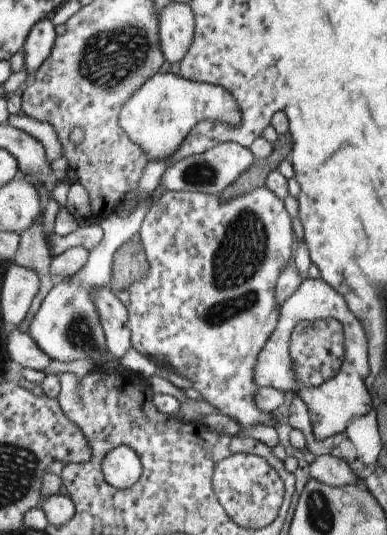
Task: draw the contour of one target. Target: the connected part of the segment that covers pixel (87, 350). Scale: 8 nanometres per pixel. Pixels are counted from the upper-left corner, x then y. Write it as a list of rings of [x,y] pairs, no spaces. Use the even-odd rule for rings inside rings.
[[[151,193],[144,202],[140,202],[136,206],[128,218],[123,219],[112,213],[108,218],[100,221],[102,240],[98,242],[97,246],[88,250],[84,266],[78,272],[74,272],[72,276],[61,281],[57,280],[50,288],[40,307],[36,310],[36,314],[32,316],[32,320],[28,320],[28,328],[26,328],[26,334],[32,338],[36,347],[40,348],[40,352],[44,352],[46,358],[62,363],[76,360],[90,360],[93,363],[98,362],[104,352],[108,352],[104,332],[102,332],[90,292],[94,292],[94,288],[98,290],[98,288],[104,288],[109,284],[114,252],[126,240],[137,235],[142,220],[154,201]]]

